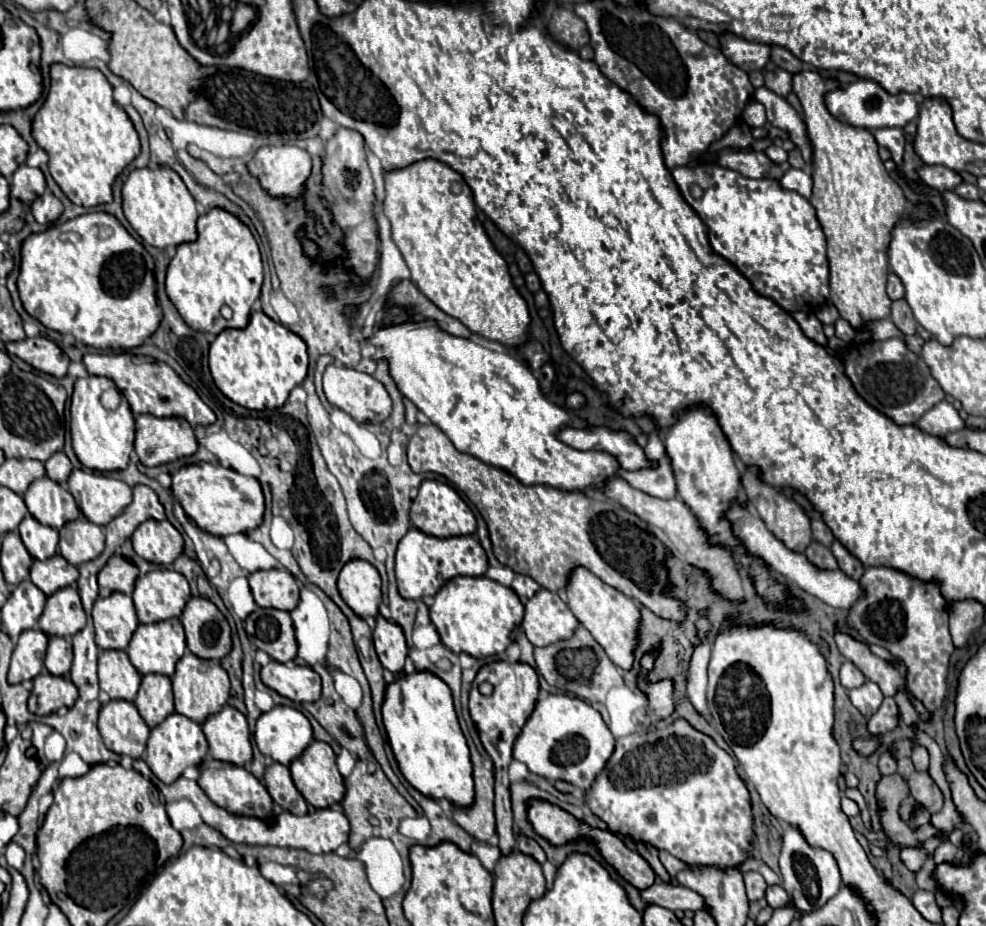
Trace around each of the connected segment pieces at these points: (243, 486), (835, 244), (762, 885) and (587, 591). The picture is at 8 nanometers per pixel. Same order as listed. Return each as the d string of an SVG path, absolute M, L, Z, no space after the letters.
M195 463L181 467L173 475L171 491L185 509L187 517L211 535L225 537L231 533L245 533L261 525L265 501L261 485L255 477L245 477L233 469L213 463Z
M799 71L799 73L793 75L793 91L795 91L795 95L799 97L799 101L801 101L801 105L803 105L803 121L805 121L805 127L807 127L807 139L809 139L811 149L813 149L813 161L811 161L813 195L811 195L809 201L811 201L811 205L815 207L817 219L819 219L823 231L825 231L825 237L827 237L830 302L837 307L837 311L839 311L839 315L841 315L843 319L847 319L853 327L859 327L859 325L863 325L863 323L869 321L869 319L885 319L885 317L889 317L891 301L889 301L889 297L887 297L887 293L885 293L887 271L889 271L887 257L885 257L885 245L889 245L889 229L893 229L893 225L895 225L895 223L905 215L905 211L907 211L907 209L905 209L905 207L907 207L907 199L905 199L901 187L899 187L899 185L889 177L889 173L885 171L885 165L883 165L883 161L881 161L881 157L879 157L879 145L877 145L875 137L871 135L871 131L869 131L869 129L861 129L861 127L853 127L853 125L849 125L849 123L845 123L845 121L841 121L839 117L835 117L835 115L829 113L829 109L827 109L827 105L825 105L825 95L831 93L831 91L835 91L835 89L841 89L841 87L845 87L845 85L841 85L837 79L823 79L817 71Z
M747 871L747 873L745 873L745 887L747 887L747 897L749 897L749 901L757 901L757 899L763 899L763 897L765 897L767 883L765 883L765 879L763 879L761 873L757 873L757 871Z
M575 567L569 573L565 593L567 593L569 609L579 619L579 623L595 637L595 641L605 649L609 659L617 667L629 669L633 663L633 647L637 641L637 629L639 629L639 617L641 617L633 599L623 595L615 587L603 583L585 567Z

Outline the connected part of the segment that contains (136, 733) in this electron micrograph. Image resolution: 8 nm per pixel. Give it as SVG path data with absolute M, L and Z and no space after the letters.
M113 699L99 711L99 733L107 749L139 759L145 751L149 727L131 701Z

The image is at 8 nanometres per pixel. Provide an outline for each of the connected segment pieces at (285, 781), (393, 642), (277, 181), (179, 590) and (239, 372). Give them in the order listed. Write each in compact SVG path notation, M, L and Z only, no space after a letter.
M273 763L273 765L269 765L265 769L265 787L267 787L269 795L273 797L273 801L281 809L291 811L295 815L305 815L309 811L307 801L303 799L303 795L293 785L291 773L289 773L289 769L285 765Z
M377 615L375 621L377 621L377 627L373 631L373 641L375 641L377 657L387 671L391 671L393 675L401 675L407 659L405 637L401 629L397 629L397 625L385 621L381 615Z
M295 145L259 147L253 159L247 163L249 175L255 177L261 183L263 191L273 199L301 199L305 193L305 181L311 175L311 167L313 167L311 155L305 149L299 149Z
M155 569L141 575L135 583L133 601L141 623L155 623L181 617L191 597L187 579L171 569Z
M263 311L251 313L245 329L221 331L209 349L209 369L219 391L237 405L255 411L283 407L289 393L303 383L307 363L309 355L305 343Z

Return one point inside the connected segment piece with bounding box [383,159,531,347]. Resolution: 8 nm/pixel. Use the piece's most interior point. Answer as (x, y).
(431, 209)

